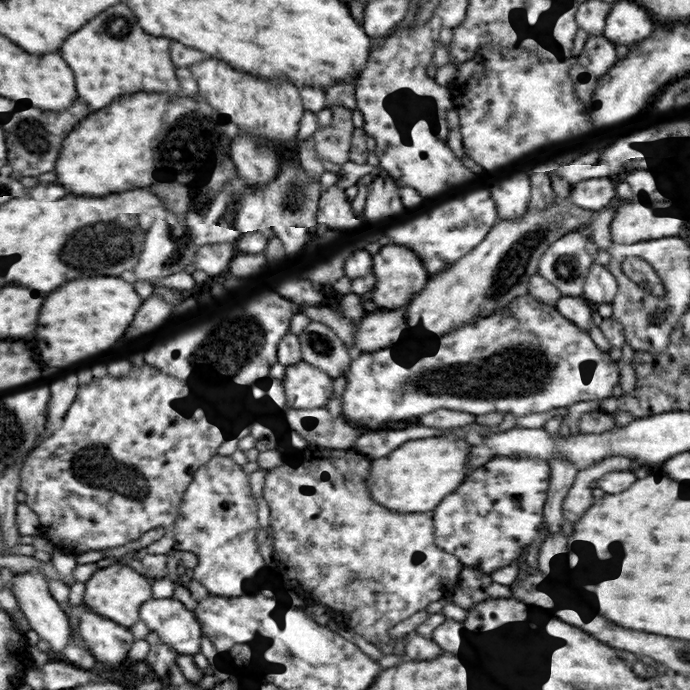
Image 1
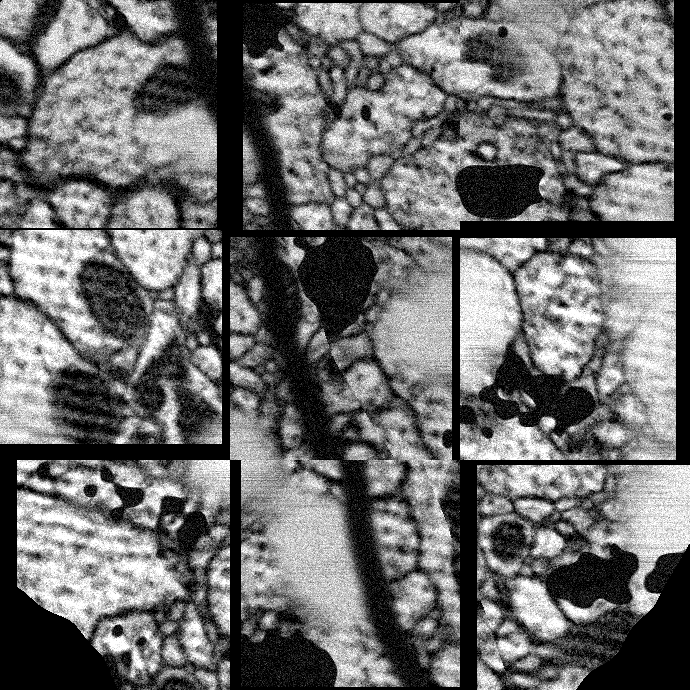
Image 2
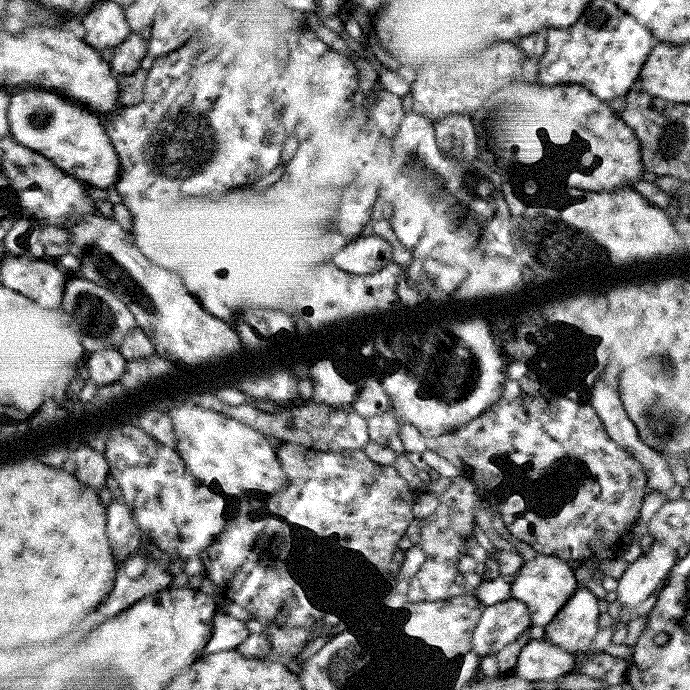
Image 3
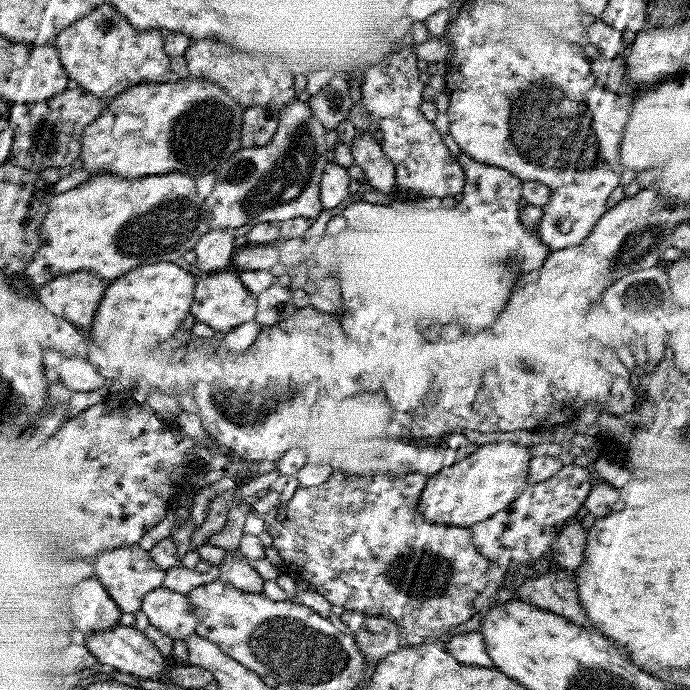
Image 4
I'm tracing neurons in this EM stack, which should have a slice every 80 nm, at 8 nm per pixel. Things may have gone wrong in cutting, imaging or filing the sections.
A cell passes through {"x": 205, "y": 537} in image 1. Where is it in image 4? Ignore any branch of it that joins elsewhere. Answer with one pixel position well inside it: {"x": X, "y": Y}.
{"x": 235, "y": 572}

